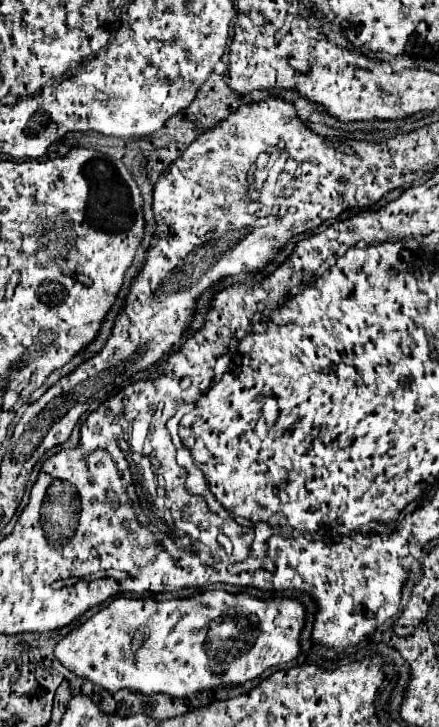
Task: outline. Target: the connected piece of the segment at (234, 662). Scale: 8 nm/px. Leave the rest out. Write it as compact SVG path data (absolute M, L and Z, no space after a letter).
M218 589L168 601L118 597L84 625L74 627L56 645L54 655L66 669L110 693L132 689L182 699L206 689L243 684L268 667L296 659L304 621L304 607L290 597L258 599Z

